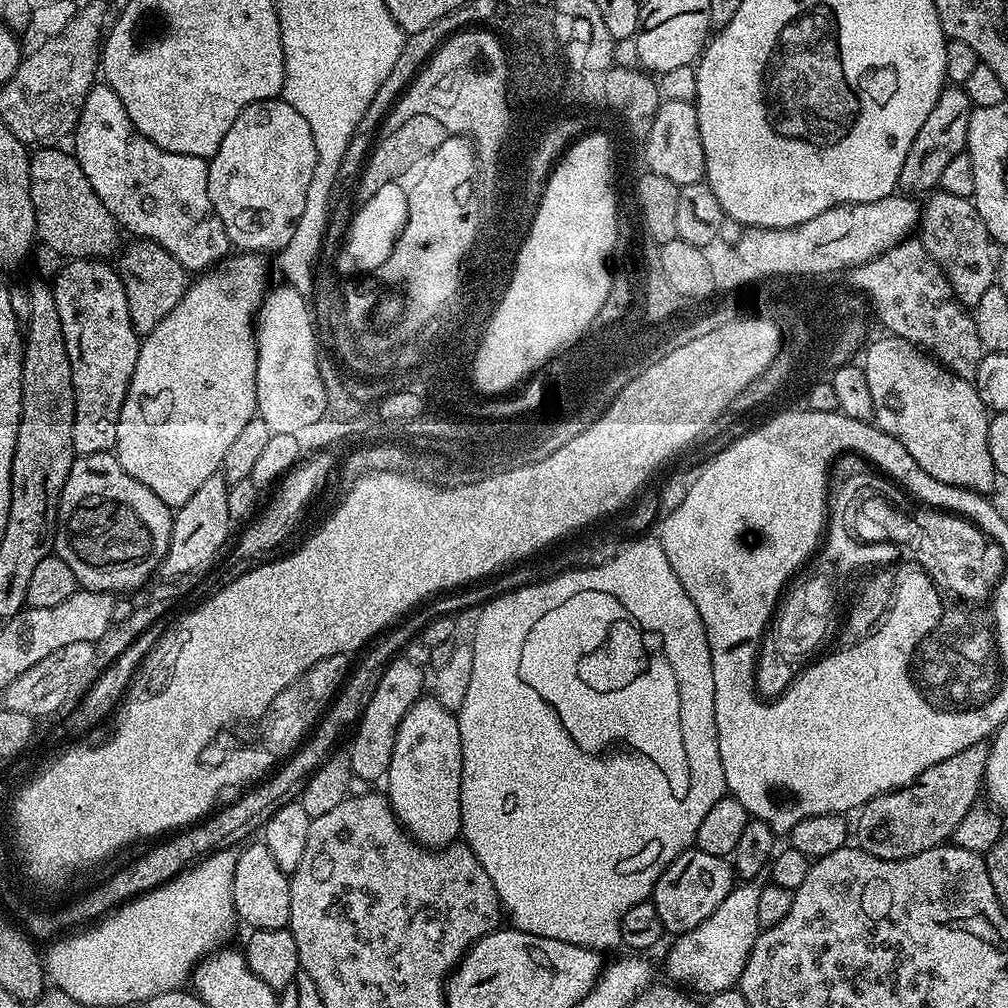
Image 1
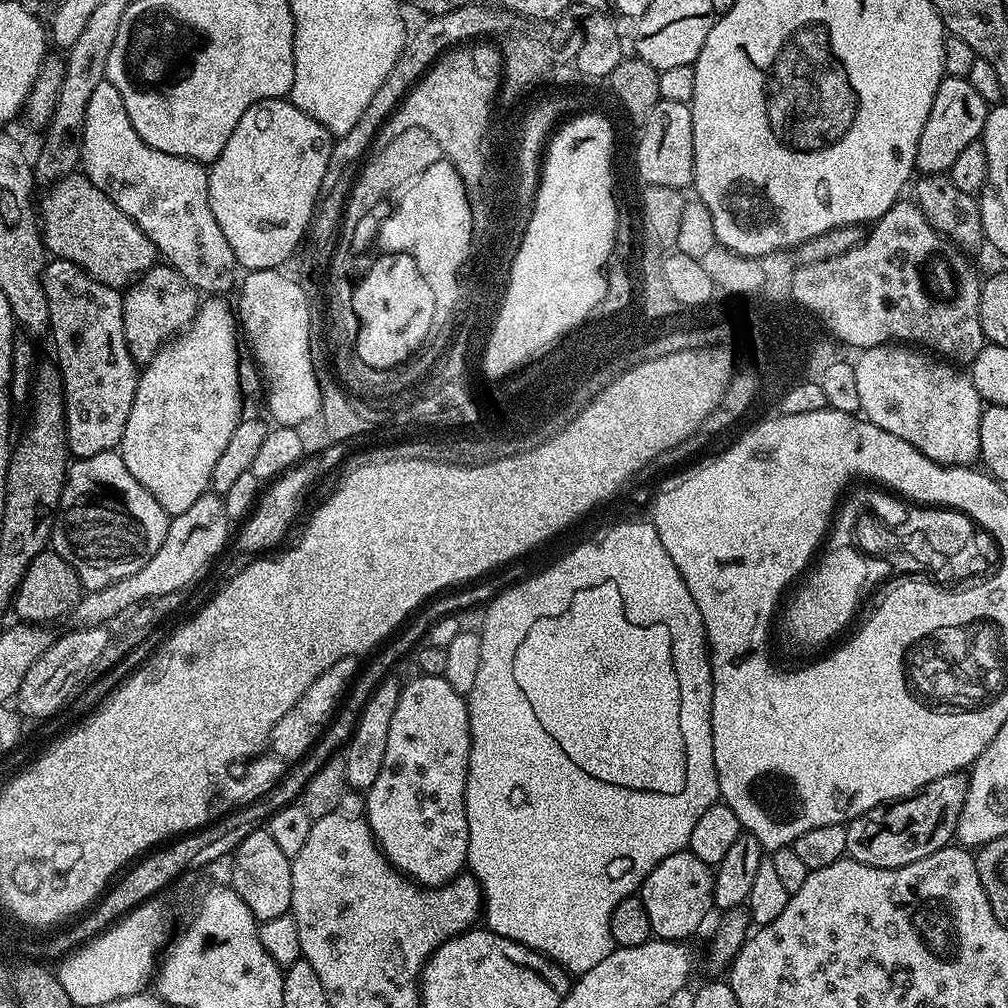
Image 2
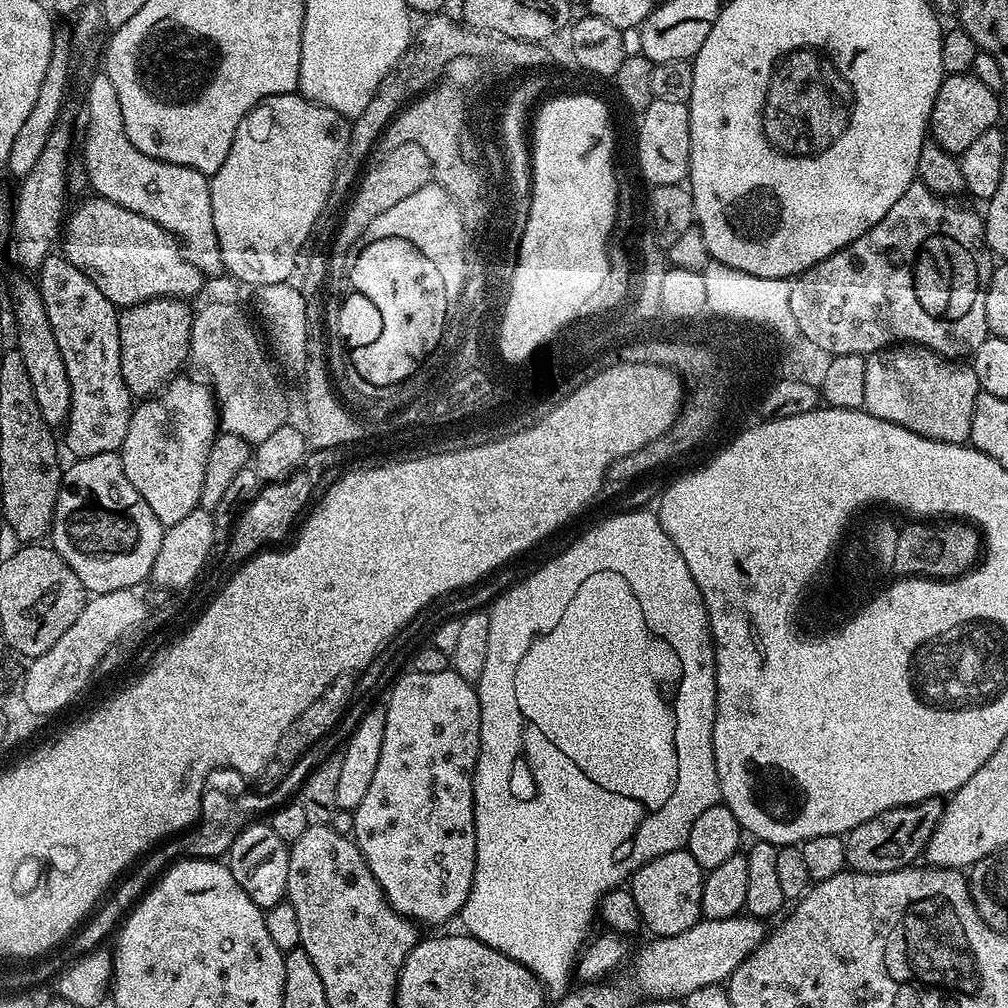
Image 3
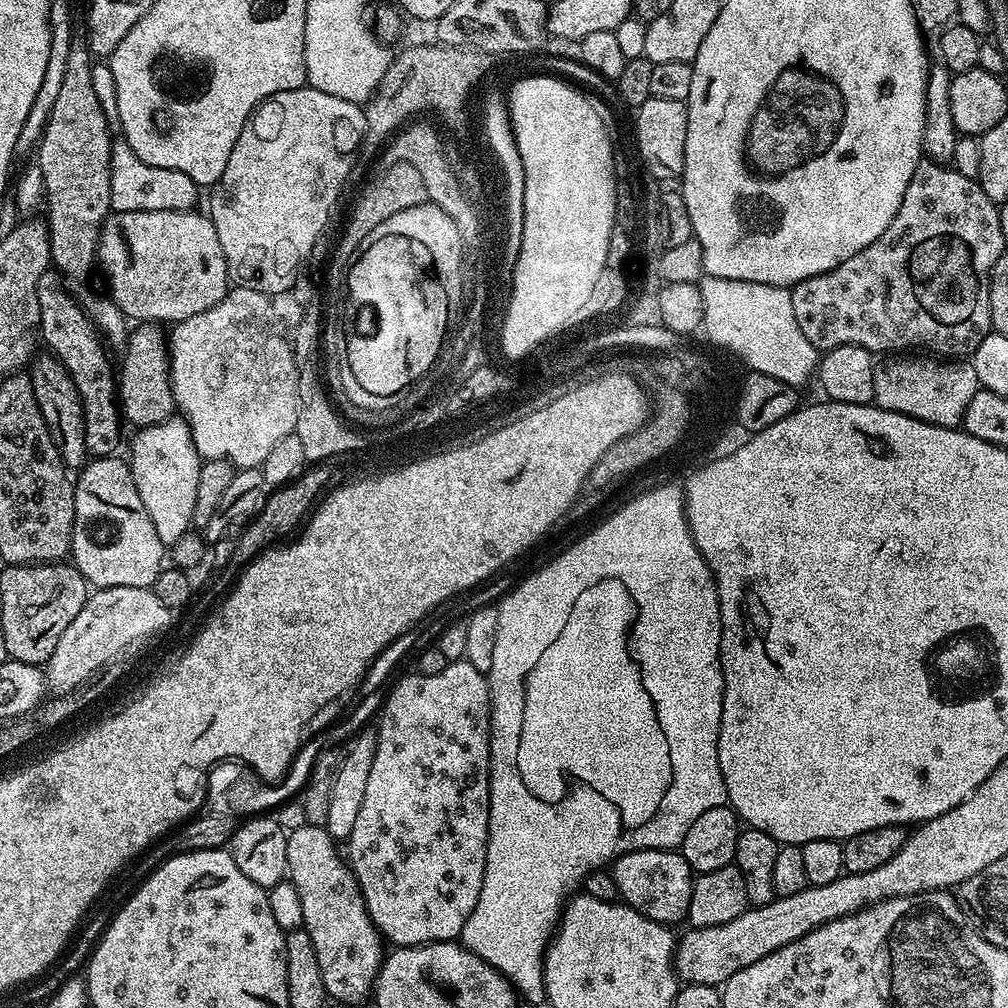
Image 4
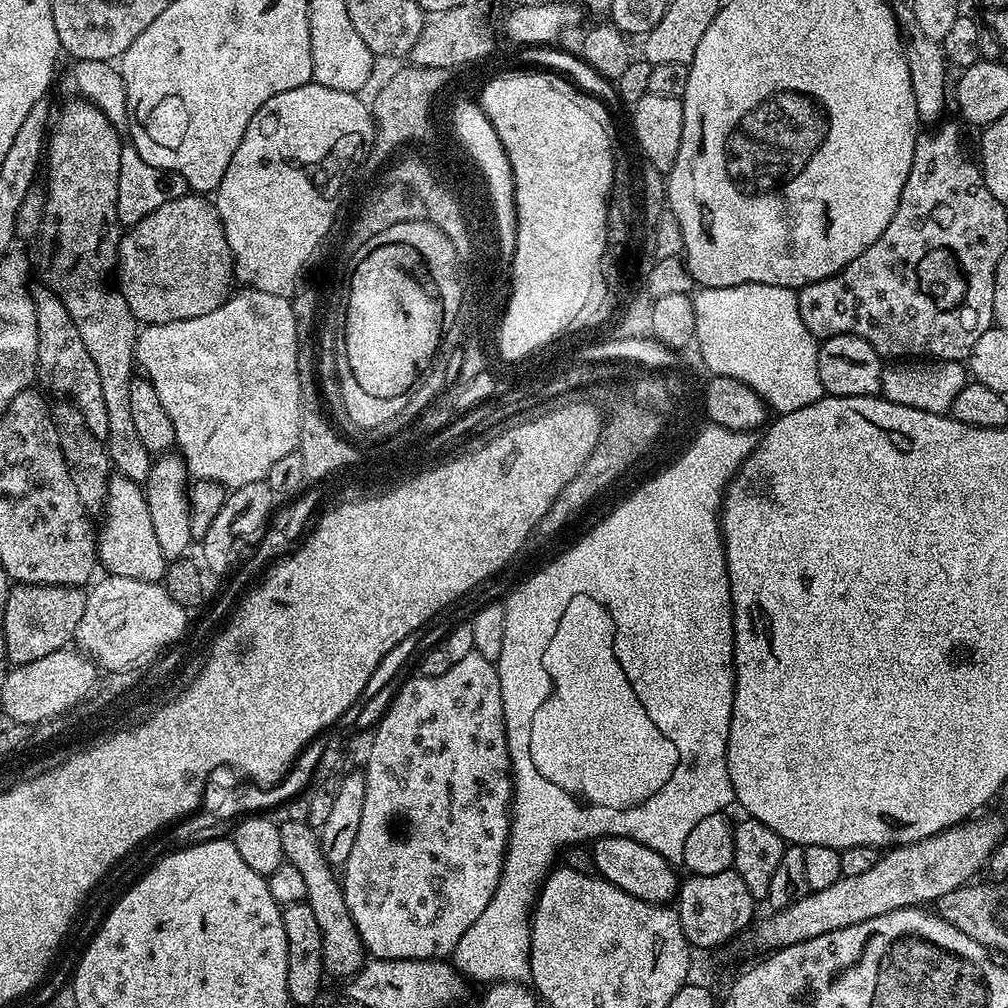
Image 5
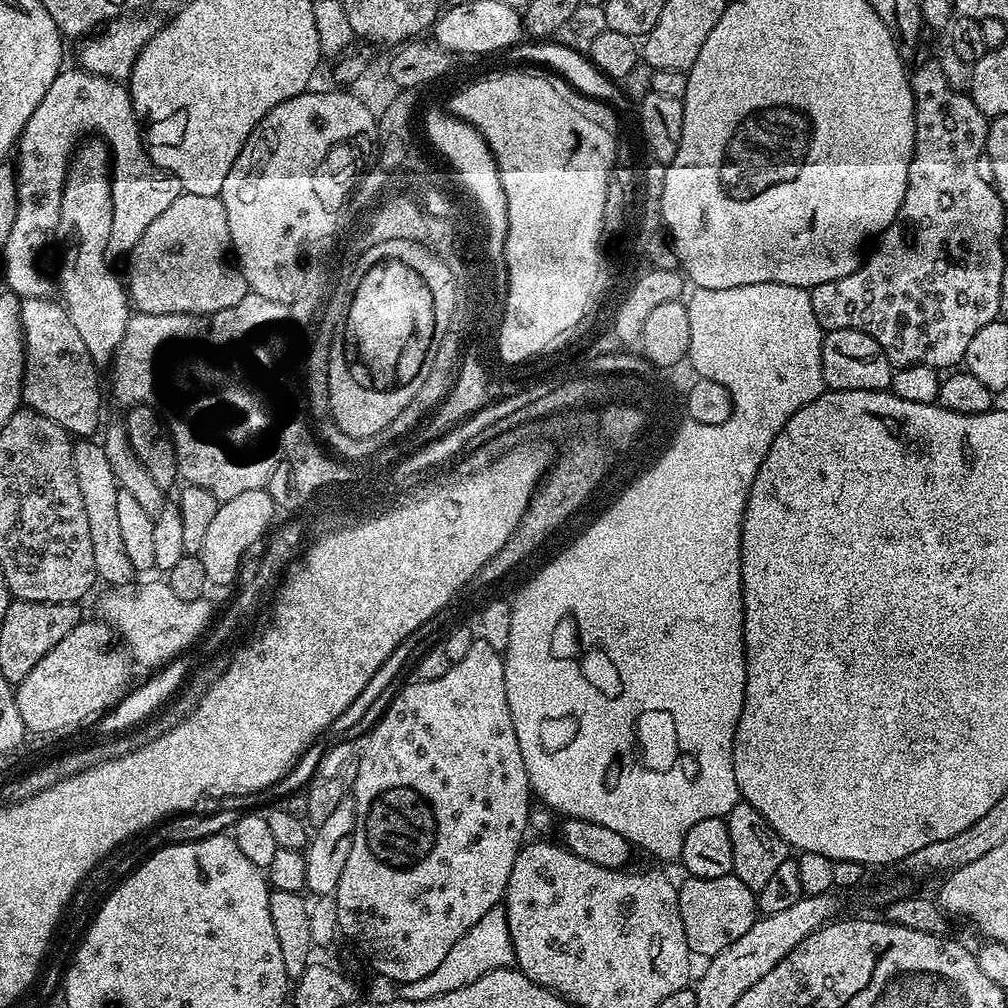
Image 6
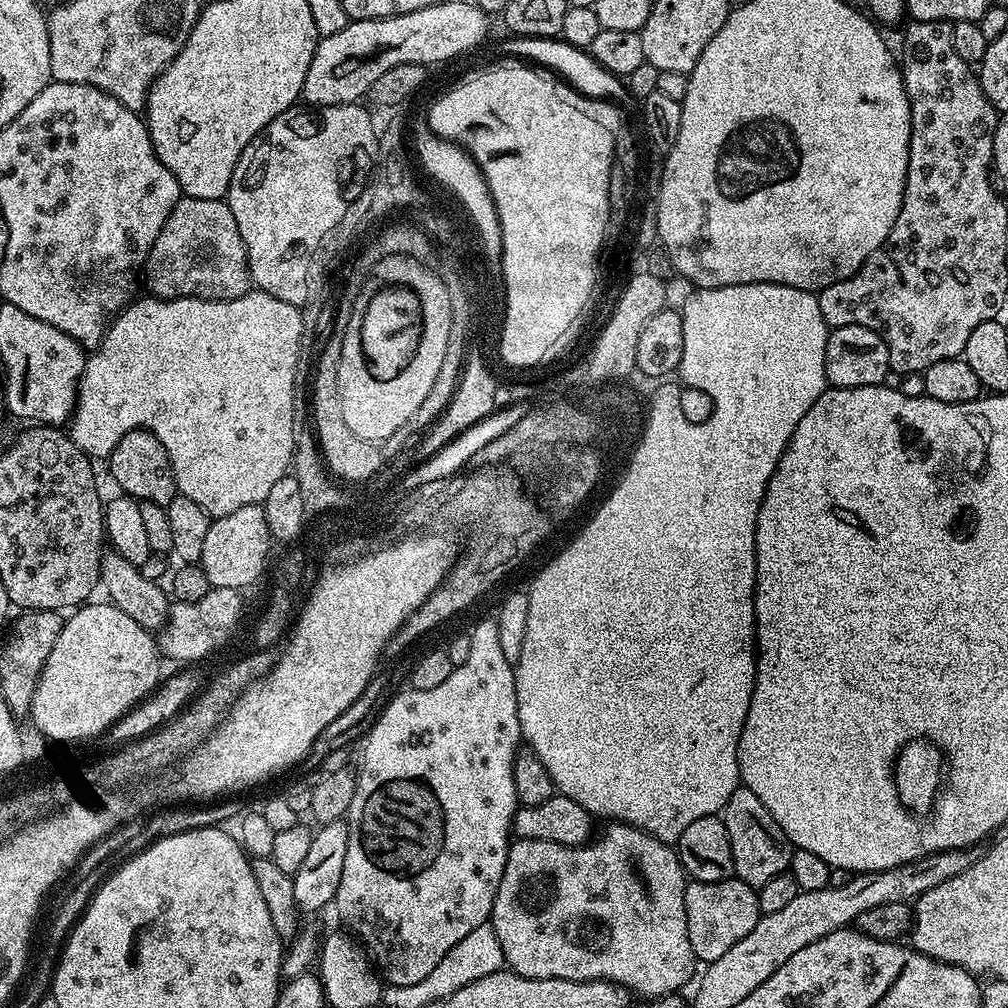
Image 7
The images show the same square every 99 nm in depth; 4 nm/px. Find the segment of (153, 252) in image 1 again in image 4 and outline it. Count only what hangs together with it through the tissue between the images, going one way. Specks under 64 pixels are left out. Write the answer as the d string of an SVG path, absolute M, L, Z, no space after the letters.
M140 322L129 331L128 340L122 349L124 358L118 366L118 403L123 419L133 424L133 429L149 428L173 419L177 411L172 393L172 366L170 363L170 340L165 329L156 322Z

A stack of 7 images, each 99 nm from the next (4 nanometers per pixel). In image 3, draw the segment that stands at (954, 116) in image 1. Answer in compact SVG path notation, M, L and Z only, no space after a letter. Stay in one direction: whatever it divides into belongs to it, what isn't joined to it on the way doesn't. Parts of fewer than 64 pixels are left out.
M948 74L940 84L938 94L934 98L932 118L930 121L930 136L942 150L959 154L978 138L978 134L986 134L986 130L997 127L996 119L1000 116L1001 97L990 86L978 82L971 74Z

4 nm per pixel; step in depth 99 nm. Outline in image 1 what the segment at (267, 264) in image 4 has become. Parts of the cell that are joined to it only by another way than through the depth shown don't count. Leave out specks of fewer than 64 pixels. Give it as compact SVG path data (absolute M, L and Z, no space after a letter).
M283 98L246 106L246 110L234 118L234 126L230 126L226 138L222 138L222 146L218 146L218 150L208 160L210 202L218 218L222 218L222 226L229 241L245 252L279 253L294 235L298 218L302 218L306 190L310 187L310 178L314 178L315 165L314 134L310 134L310 125L306 118L302 118L302 114L298 114L298 110L294 110L294 106L290 106Z

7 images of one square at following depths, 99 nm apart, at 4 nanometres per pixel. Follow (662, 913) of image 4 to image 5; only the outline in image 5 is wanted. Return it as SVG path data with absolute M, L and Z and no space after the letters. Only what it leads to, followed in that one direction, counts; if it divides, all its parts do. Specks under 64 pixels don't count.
M604 836L591 845L590 851L597 873L626 890L626 894L634 894L634 898L642 898L642 902L651 904L668 904L677 895L677 869L650 846L642 846L642 842L634 842L634 838L625 836Z

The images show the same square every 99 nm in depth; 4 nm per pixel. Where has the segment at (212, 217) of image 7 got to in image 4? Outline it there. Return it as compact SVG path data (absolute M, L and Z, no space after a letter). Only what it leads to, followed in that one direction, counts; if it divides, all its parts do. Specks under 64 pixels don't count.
M200 210L113 211L100 231L96 258L99 271L108 275L107 291L113 302L132 322L159 322L164 326L175 326L186 318L194 318L194 314L202 314L202 310L210 310L210 306L218 306L230 290L226 254L222 254L218 230L211 215L204 213L203 216Z

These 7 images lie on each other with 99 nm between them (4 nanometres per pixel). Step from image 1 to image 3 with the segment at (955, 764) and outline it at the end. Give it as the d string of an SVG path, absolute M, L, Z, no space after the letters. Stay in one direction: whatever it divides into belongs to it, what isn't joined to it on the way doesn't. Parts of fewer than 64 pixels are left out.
M939 797L926 799L920 804L904 805L887 814L876 815L856 826L845 835L846 866L854 872L876 874L892 873L913 865L923 855L934 826L941 820L943 805Z

